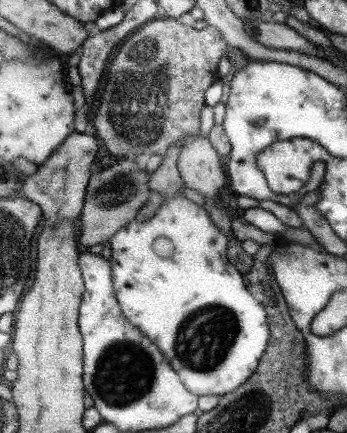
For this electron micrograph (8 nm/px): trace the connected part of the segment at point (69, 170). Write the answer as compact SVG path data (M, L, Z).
M73 132L68 140L64 140L64 146L59 146L50 159L38 166L34 174L24 177L24 187L18 196L36 201L43 208L47 226L60 224L62 220L77 220L87 200L88 183L95 173L94 160L98 150L98 139L94 134Z

